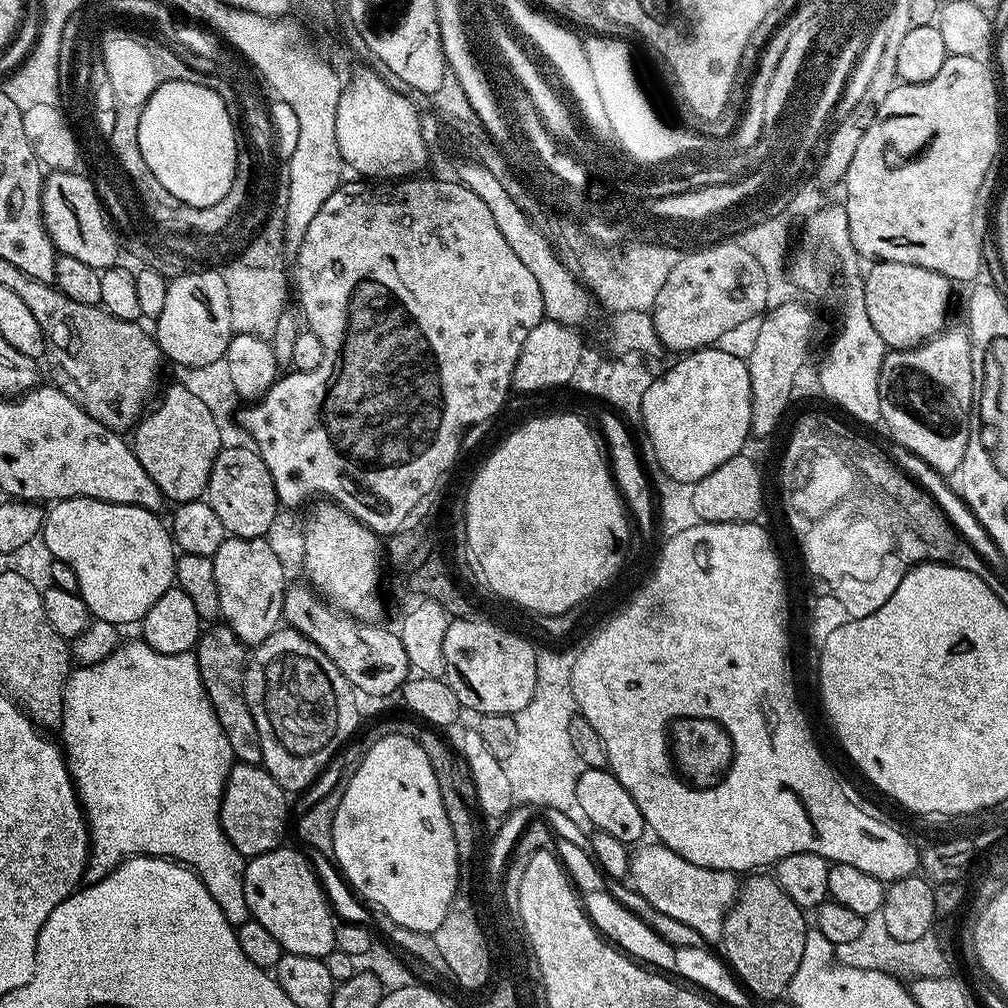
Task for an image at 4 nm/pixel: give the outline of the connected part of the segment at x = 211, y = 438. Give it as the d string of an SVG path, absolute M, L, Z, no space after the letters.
M175 382L159 397L156 412L143 417L134 429L130 444L136 453L142 470L158 486L165 501L176 500L177 505L199 501L208 491L210 470L221 445L217 423L209 407L190 394L181 382Z

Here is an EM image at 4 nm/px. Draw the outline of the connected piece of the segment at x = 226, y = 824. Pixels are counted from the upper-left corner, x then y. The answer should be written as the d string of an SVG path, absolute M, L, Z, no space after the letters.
M233 763L228 771L228 781L224 784L224 796L220 799L220 825L228 841L235 846L245 858L261 856L281 847L284 836L284 823L288 820L288 800L279 782L260 764Z

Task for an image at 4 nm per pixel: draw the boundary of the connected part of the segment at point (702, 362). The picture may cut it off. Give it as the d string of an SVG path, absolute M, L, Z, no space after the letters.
M720 346L701 348L697 351L681 355L677 360L680 361L678 361L677 364L675 361L667 371L655 378L652 385L646 390L645 397L642 398L642 432L645 432L643 435L654 448L658 458L658 465L661 466L665 475L670 479L676 479L678 482L695 484L696 481L706 478L706 474L710 474L715 468L722 466L722 462L726 462L731 456L737 455L737 453L743 449L740 447L743 446L744 439L749 439L752 426L752 391L750 390L750 374L748 373L747 363L745 363L741 357L739 360L734 353L723 352L723 350L720 349Z

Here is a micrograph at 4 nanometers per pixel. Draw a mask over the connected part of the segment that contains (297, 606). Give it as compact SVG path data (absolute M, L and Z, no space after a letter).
M289 583L284 589L283 623L300 632L351 682L357 693L368 696L388 696L405 687L410 679L408 655L399 635L376 622L361 622L332 607L315 588L307 583Z

